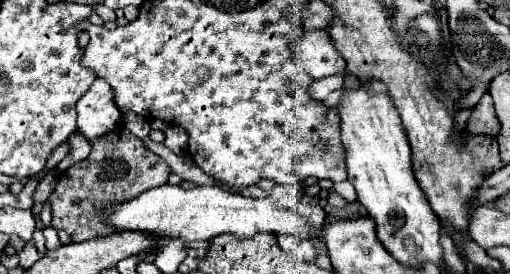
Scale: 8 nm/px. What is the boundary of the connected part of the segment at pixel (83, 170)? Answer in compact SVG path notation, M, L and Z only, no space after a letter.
M124 125L118 129L92 139L92 151L84 161L74 163L68 167L50 193L48 203L52 207L52 227L64 229L72 241L86 241L94 237L104 237L114 233L110 225L102 225L98 221L98 209L116 203L116 201L130 201L144 193L146 189L154 189L168 181L170 167L164 163L162 157L154 155L142 139L134 137Z

